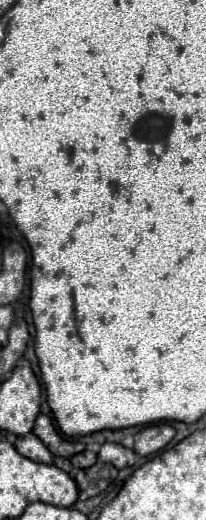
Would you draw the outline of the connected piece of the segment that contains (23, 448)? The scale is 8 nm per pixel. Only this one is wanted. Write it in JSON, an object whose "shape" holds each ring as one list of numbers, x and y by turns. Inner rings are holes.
{"shape":[[32,432,26,434,26,436,18,436,18,440,16,440,16,450,18,450,22,456,34,460,34,462,52,464,52,454,50,454,50,450,48,450,48,448,38,440,38,436,34,436]]}

